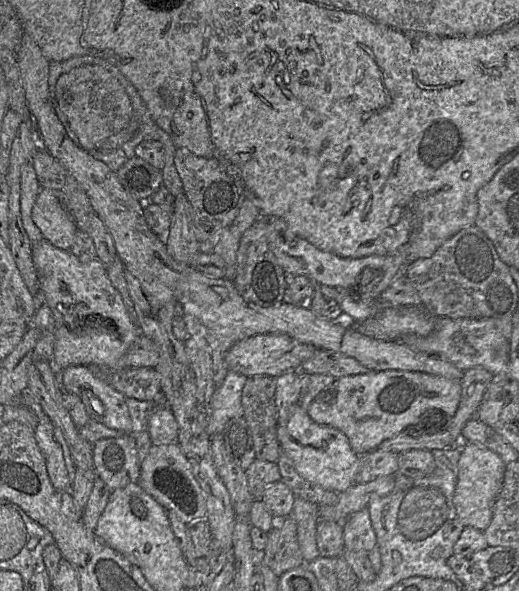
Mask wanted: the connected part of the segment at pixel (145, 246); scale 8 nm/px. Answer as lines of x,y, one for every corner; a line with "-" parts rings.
27,33
22,37
16,57
26,101
36,119
46,150
77,180
86,192
94,212
112,235
117,255
125,267
125,279
136,314
135,323
140,333
153,340
160,349
155,370
160,375
167,407
178,424
176,443
189,461
192,473
206,498
205,519
210,524
217,558
222,552
232,550
237,514
229,491
215,470
210,448
211,437
206,431
195,434
192,429
197,411
195,376
185,352
184,342
179,341
172,332
172,322
181,314
181,306
183,313
190,312
198,317
207,330
216,387
223,384
229,371
225,361
228,350
236,342
258,334
286,334
298,342
313,345
316,349
339,352
351,357
369,371
416,371
461,380
463,371
437,355
412,350
400,341
367,337
347,321
328,321
317,317
307,305
282,303
274,307
260,307
250,304
241,297
232,281
226,278
210,278
192,266
174,260
167,251
165,239
157,236
148,227
144,214
145,203
129,194
116,173
105,163
79,147
69,137
57,116
55,101
49,89
49,60

